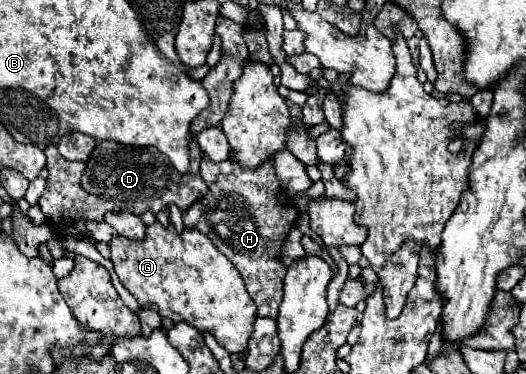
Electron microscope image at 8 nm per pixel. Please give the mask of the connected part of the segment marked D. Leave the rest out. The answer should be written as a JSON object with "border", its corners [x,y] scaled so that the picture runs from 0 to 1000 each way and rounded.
{"border":[[[359,372],[363,404],[363,452],[356,468],[333,457],[317,420],[310,420],[298,393],[238,393],[215,377],[188,377],[162,436],[162,457],[154,473],[154,500],[184,527],[215,537],[226,559],[245,559],[257,575],[268,575],[276,559],[291,570],[310,564],[321,543],[333,543],[344,564],[359,559],[375,532],[394,516],[394,495],[378,468],[382,398],[375,393],[375,372]]]}

